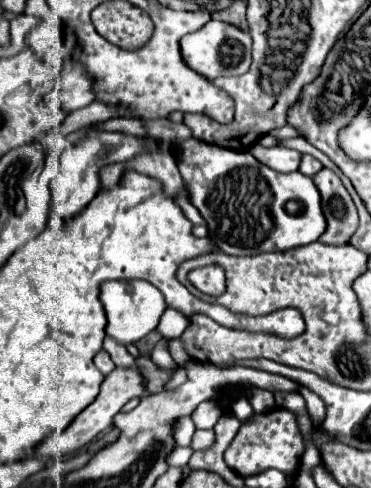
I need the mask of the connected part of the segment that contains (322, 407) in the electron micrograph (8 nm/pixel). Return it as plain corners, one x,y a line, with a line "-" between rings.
301,385
300,393
306,402
306,408
310,418
312,418
312,422
320,424
324,420
324,416
326,416
326,404
322,402
320,396
316,396
312,390
303,385

